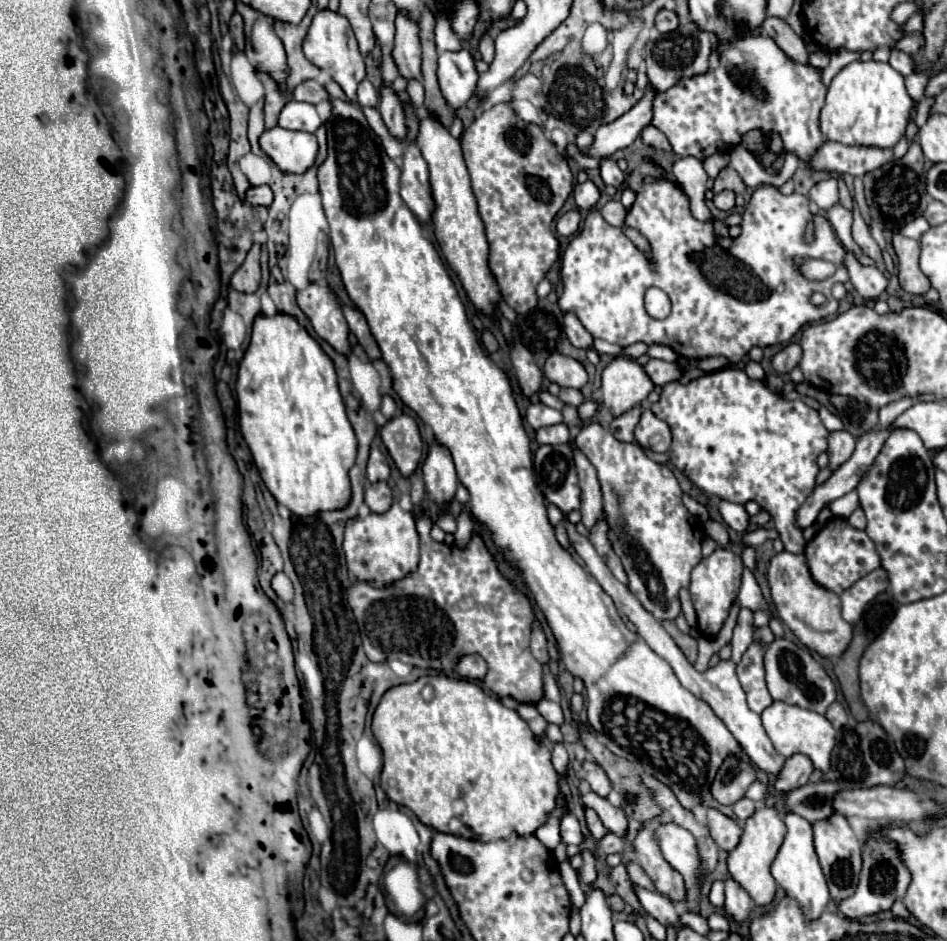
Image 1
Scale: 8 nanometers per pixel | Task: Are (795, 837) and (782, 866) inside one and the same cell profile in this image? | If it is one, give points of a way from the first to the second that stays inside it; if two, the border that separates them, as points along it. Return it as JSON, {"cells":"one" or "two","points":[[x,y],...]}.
{"cells":"one","points":[[799,851]]}

